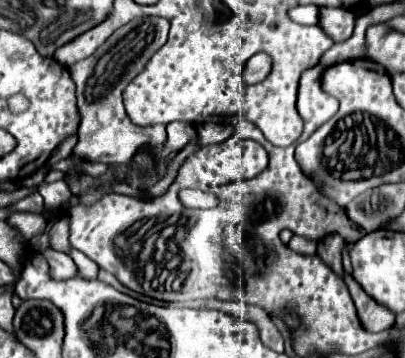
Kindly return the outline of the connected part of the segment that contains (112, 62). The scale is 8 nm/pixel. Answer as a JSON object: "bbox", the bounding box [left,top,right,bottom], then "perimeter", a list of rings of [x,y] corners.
{"bbox":[70,17,170,165],"perimeter":[[[162,17],[134,19],[132,23],[124,25],[120,31],[116,31],[112,37],[108,37],[108,41],[104,45],[100,45],[100,49],[96,49],[96,53],[92,57],[86,57],[84,61],[76,63],[76,69],[70,69],[70,75],[76,83],[76,97],[78,97],[80,115],[82,115],[80,129],[78,129],[78,143],[76,143],[74,151],[78,155],[82,155],[82,159],[131,165],[133,157],[142,145],[148,144],[151,147],[157,146],[158,148],[164,144],[166,141],[166,139],[162,141],[162,135],[166,135],[164,124],[142,128],[130,123],[130,119],[126,117],[124,105],[122,105],[122,91],[126,89],[128,81],[134,81],[134,77],[140,75],[140,71],[144,71],[150,57],[166,43],[168,31],[170,31],[170,21],[168,19],[162,19]]]}

